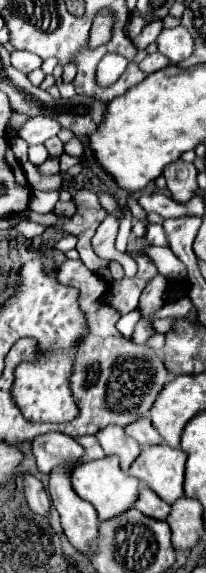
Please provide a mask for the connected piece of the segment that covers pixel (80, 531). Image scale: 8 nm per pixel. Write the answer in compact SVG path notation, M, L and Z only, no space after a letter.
M63 464L51 470L49 474L49 496L55 510L61 516L61 526L69 542L83 554L95 550L99 518L95 508L81 500L71 486L71 468L73 464Z

